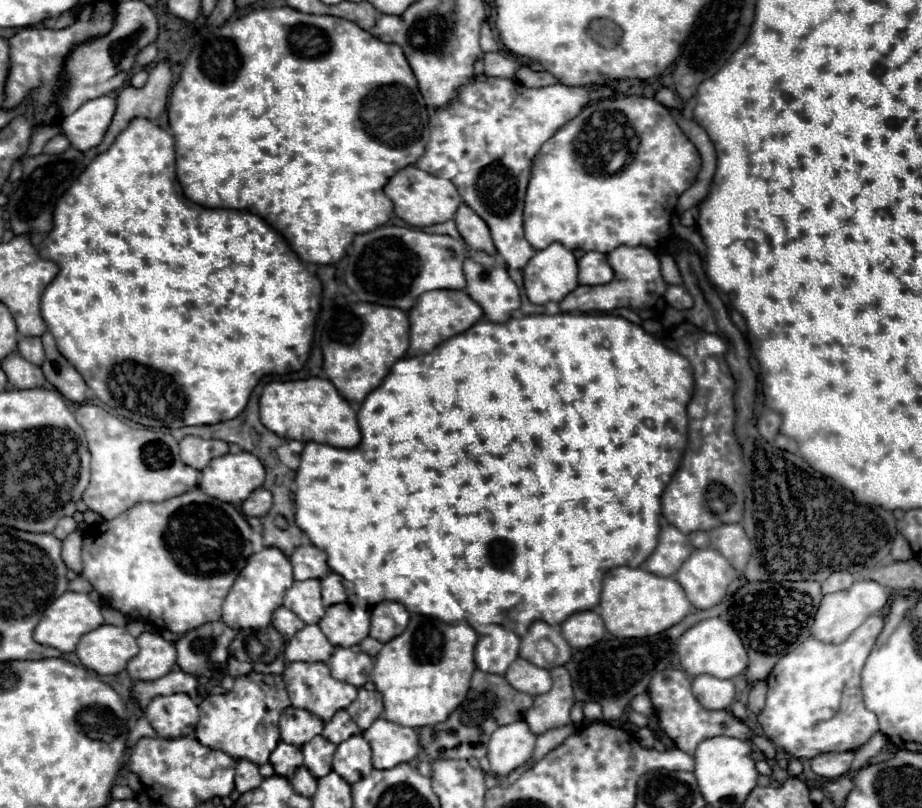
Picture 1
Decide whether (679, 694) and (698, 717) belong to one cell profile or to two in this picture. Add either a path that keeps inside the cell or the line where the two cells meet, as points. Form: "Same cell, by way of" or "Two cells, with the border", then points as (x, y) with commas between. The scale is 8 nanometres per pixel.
Same cell, by way of (689, 696)

